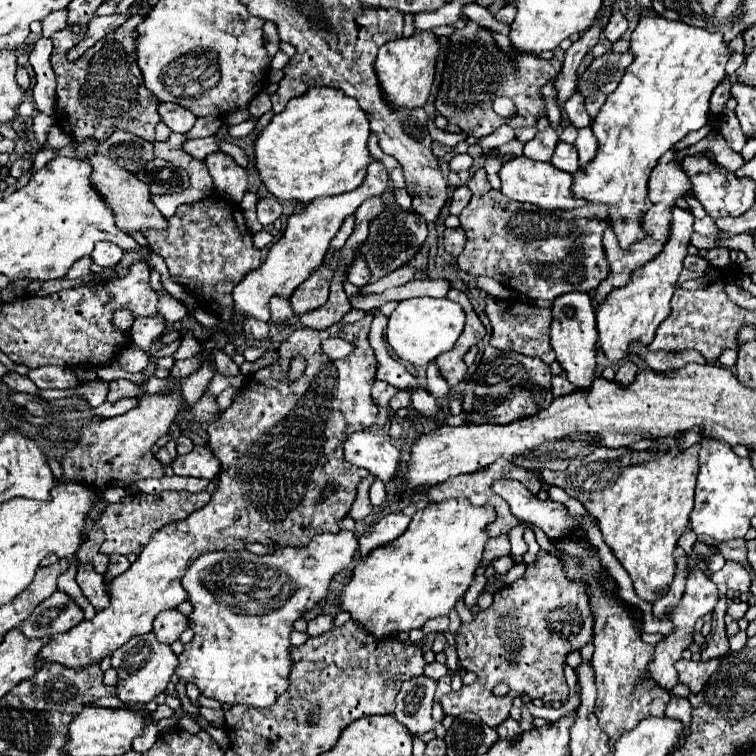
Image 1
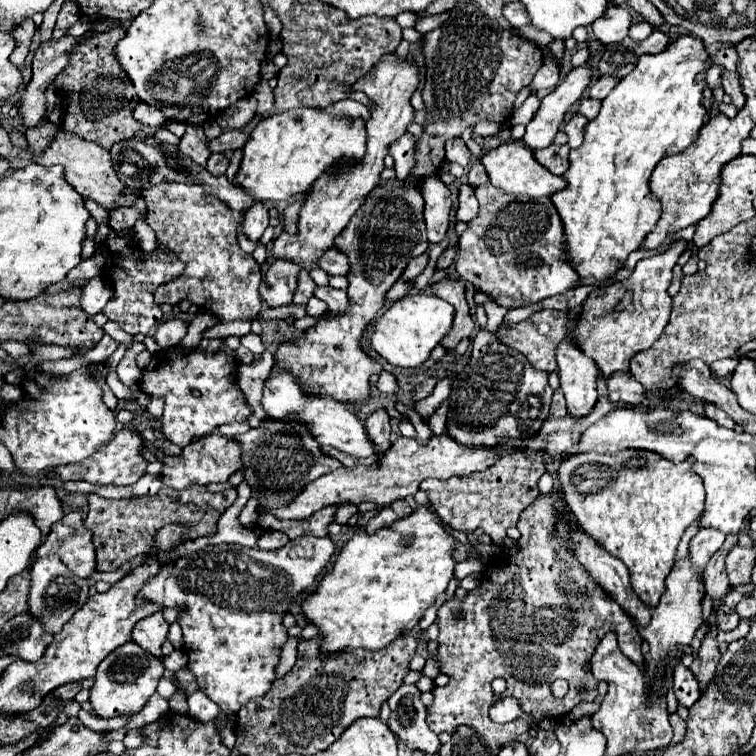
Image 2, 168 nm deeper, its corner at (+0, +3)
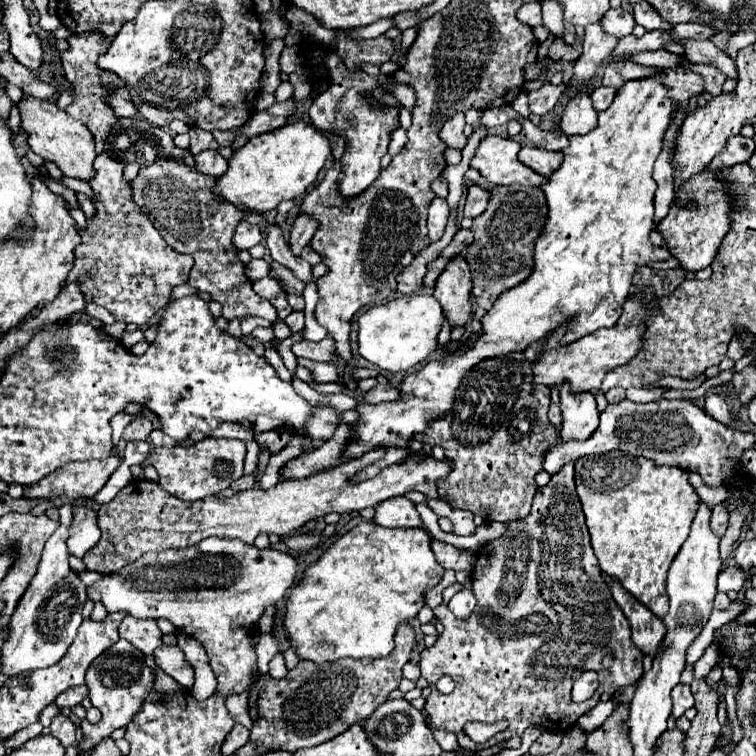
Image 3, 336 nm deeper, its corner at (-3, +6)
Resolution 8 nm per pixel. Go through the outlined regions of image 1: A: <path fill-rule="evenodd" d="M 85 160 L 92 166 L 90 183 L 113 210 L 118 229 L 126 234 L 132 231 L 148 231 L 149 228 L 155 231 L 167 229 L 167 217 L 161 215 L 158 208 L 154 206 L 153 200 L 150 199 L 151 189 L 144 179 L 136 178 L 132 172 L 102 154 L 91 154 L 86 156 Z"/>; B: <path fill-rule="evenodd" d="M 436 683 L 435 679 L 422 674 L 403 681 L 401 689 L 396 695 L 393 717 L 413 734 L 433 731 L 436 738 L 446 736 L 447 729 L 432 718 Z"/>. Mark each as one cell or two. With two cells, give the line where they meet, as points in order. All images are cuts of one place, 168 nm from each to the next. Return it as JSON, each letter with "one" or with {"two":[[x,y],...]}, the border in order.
{"A":"one","B":"one"}

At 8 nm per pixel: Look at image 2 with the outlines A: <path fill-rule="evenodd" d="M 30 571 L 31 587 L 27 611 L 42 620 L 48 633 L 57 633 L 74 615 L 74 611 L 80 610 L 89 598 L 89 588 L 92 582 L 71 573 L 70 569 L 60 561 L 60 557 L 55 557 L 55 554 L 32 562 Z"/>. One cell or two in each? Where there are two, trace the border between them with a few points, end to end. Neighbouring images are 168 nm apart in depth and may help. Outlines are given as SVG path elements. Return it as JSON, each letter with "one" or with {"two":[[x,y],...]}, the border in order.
{"A":"one"}

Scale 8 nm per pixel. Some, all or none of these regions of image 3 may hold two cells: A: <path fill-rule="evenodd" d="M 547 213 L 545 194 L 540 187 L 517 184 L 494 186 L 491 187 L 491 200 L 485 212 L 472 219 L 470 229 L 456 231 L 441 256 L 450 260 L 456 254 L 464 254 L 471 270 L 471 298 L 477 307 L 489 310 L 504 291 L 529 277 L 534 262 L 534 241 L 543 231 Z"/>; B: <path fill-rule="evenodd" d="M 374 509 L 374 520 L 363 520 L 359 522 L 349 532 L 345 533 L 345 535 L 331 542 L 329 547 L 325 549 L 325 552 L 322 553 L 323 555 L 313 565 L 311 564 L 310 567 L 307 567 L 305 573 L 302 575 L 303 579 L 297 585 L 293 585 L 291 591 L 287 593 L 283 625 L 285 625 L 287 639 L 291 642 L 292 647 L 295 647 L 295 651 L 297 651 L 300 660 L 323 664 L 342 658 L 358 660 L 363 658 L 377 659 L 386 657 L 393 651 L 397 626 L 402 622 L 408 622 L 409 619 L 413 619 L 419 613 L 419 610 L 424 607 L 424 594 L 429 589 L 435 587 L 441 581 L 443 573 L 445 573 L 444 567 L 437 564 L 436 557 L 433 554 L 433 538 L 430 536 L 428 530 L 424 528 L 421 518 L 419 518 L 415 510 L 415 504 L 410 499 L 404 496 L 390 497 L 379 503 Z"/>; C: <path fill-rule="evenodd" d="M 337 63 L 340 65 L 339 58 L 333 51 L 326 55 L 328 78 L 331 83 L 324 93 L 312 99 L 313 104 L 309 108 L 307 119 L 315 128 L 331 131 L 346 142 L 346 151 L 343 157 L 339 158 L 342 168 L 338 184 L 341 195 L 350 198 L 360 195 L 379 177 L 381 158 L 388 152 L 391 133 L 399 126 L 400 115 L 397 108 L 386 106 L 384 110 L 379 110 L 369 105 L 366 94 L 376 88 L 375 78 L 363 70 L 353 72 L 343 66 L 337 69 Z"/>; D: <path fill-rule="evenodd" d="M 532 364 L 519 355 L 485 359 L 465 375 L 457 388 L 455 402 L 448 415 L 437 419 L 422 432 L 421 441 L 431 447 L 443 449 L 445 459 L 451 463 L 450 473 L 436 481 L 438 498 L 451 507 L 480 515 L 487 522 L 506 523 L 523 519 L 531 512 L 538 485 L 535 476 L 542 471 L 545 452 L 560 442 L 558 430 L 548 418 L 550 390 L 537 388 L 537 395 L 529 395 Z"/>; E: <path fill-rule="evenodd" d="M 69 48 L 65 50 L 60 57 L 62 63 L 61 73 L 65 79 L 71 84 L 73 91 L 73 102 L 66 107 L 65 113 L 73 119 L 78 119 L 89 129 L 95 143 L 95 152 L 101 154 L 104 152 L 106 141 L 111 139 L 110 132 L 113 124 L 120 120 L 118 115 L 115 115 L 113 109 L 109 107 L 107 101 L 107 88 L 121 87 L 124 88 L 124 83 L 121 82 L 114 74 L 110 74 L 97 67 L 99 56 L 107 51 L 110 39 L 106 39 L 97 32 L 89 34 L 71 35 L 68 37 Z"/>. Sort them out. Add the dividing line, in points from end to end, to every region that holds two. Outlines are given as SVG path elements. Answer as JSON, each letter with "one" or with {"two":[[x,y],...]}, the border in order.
{"A":{"two":[[470,228],[473,233],[473,239],[462,252]]},"B":{"two":[[373,521],[386,527],[423,528]]},"C":"one","D":"one","E":"one"}

